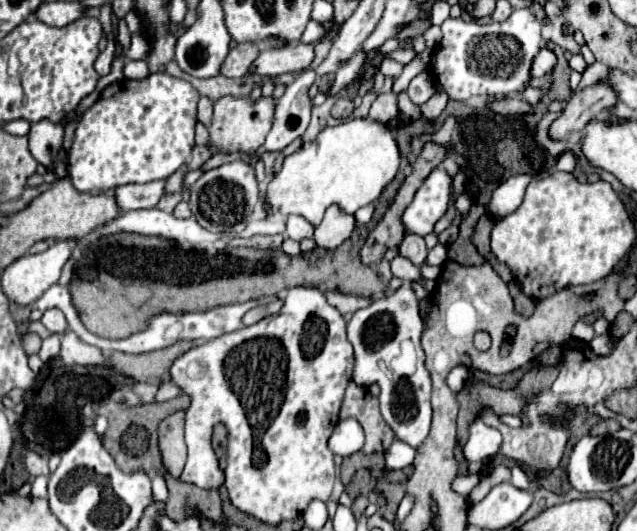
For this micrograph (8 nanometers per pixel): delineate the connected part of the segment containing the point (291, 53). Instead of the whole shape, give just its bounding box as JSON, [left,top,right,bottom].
[252,43,314,75]

